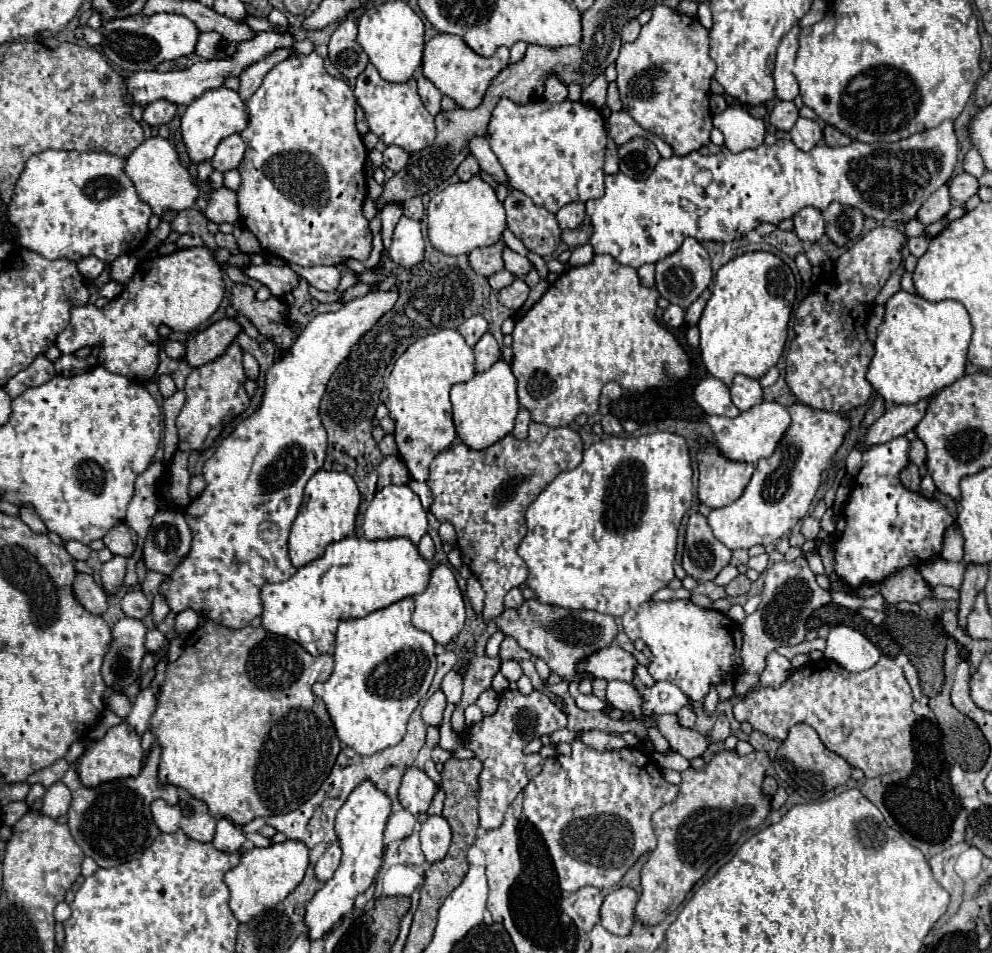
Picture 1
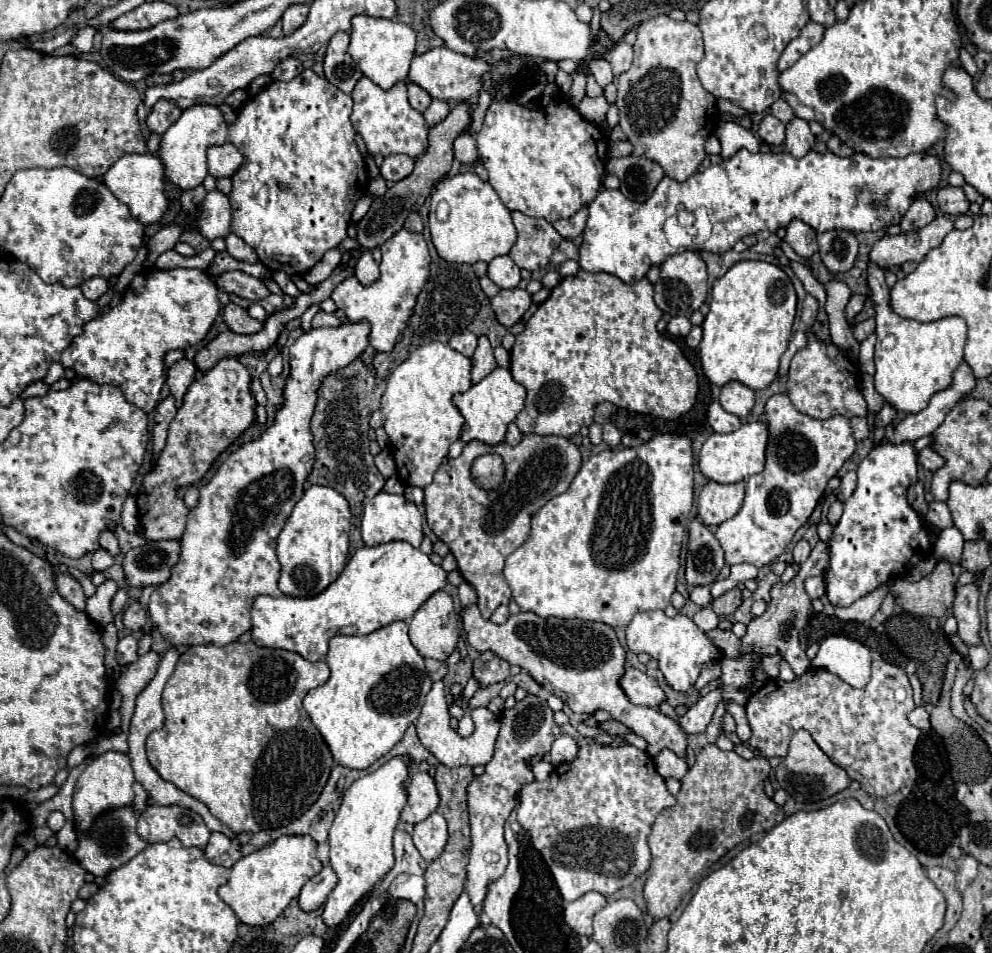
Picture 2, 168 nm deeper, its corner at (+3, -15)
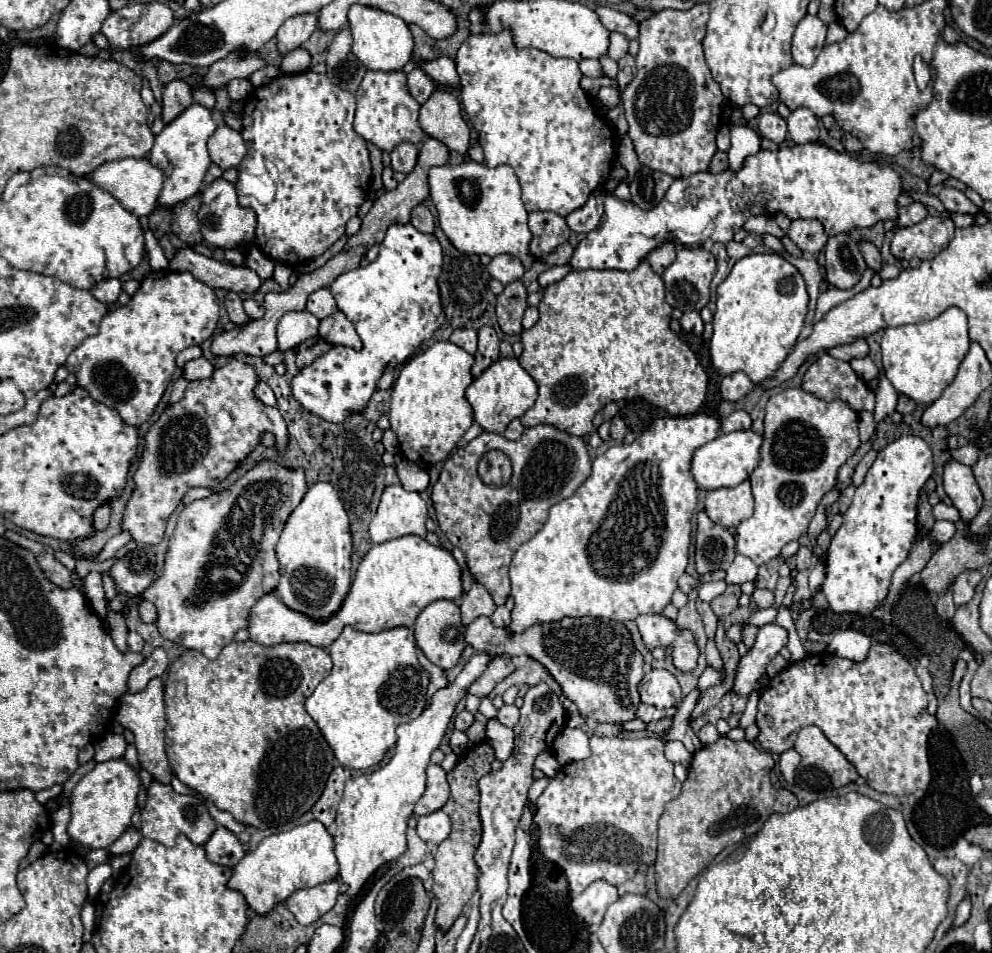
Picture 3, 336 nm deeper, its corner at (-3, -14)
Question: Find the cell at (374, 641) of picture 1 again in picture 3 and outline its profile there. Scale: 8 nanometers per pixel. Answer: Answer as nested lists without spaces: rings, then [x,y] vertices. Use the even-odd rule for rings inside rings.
[[[345,626],[341,636],[329,646],[329,656],[333,660],[331,674],[315,688],[307,698],[305,708],[309,716],[317,722],[323,738],[331,746],[335,758],[355,770],[365,770],[377,766],[385,752],[395,746],[395,730],[399,724],[419,718],[427,708],[427,686],[429,674],[421,668],[417,660],[417,642],[411,628],[391,628],[377,634],[357,632],[351,626]]]

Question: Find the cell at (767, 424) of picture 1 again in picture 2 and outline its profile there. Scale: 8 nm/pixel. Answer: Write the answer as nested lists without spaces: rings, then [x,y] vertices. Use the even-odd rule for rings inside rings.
[[[745,423],[737,431],[721,435],[713,433],[701,447],[699,453],[699,469],[701,473],[715,483],[737,483],[745,481],[755,473],[763,471],[765,465],[765,447],[767,447],[769,431],[765,423]]]

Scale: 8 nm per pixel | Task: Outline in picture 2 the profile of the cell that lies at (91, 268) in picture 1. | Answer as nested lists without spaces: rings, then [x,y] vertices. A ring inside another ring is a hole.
[[[101,277],[87,279],[87,281],[81,285],[81,291],[85,293],[85,297],[87,297],[87,299],[97,301],[97,299],[107,291],[107,281],[105,281],[105,279],[101,279]]]

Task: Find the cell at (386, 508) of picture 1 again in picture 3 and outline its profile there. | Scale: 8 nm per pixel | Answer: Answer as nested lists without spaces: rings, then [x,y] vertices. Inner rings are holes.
[[[387,486],[381,496],[377,514],[369,524],[369,534],[373,544],[381,544],[407,534],[425,538],[427,519],[427,504],[417,492],[407,492],[401,486]]]

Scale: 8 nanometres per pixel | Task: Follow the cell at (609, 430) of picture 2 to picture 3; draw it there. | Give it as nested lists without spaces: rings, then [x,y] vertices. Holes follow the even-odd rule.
[[[615,416],[615,418],[611,420],[611,438],[613,438],[615,442],[623,442],[625,434],[627,434],[625,422],[621,420],[621,416]]]

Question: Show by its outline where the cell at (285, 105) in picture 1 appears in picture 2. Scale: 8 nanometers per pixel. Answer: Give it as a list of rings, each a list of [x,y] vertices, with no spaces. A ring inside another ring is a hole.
[[[305,69],[287,83],[267,83],[241,107],[235,123],[229,127],[227,139],[243,153],[245,165],[259,165],[257,179],[261,181],[261,185],[243,181],[239,175],[243,173],[243,167],[231,177],[231,231],[239,235],[247,245],[251,245],[259,255],[259,261],[273,273],[307,273],[329,249],[337,247],[347,237],[351,211],[355,203],[365,195],[365,179],[369,181],[363,155],[355,145],[355,129],[349,119],[351,107],[353,101],[347,93],[333,87],[325,77],[319,77],[311,69]]]

